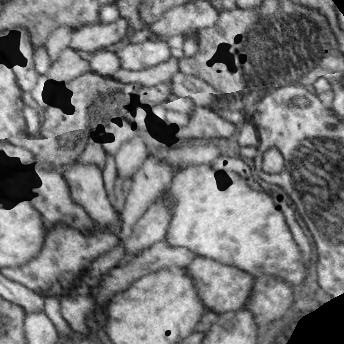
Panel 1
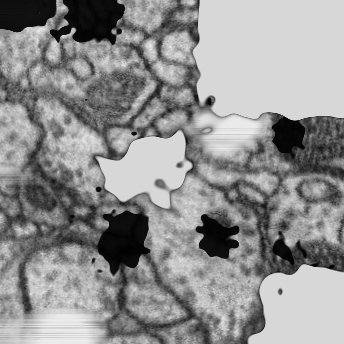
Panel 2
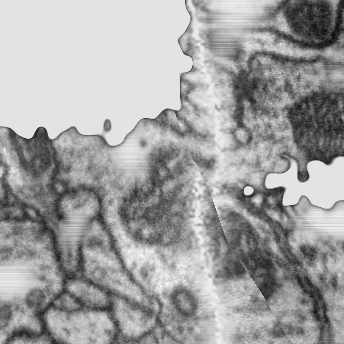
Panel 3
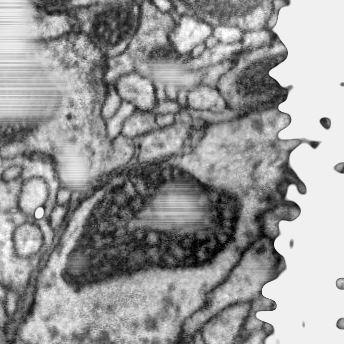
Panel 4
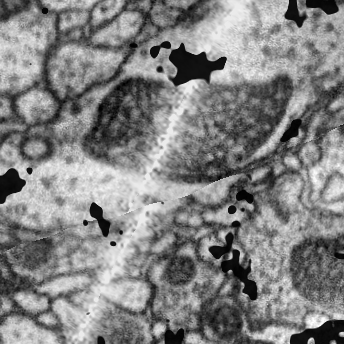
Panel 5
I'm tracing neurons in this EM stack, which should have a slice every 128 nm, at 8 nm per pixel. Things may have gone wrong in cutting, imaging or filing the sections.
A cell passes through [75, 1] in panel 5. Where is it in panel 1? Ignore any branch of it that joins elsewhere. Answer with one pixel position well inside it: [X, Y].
[229, 342]

